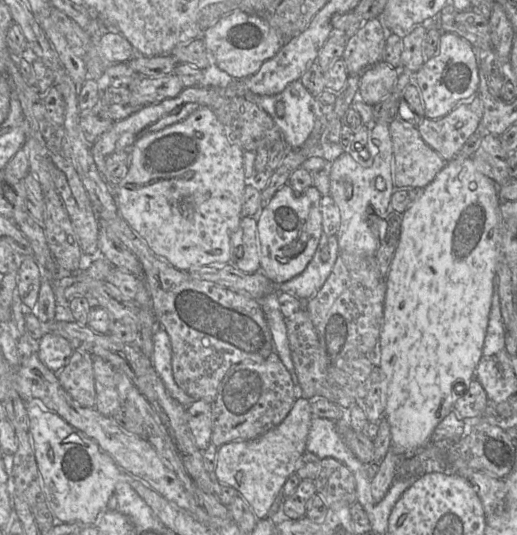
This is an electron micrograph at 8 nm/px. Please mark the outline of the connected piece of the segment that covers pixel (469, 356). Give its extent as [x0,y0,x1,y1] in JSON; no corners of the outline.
[380,158,501,456]

